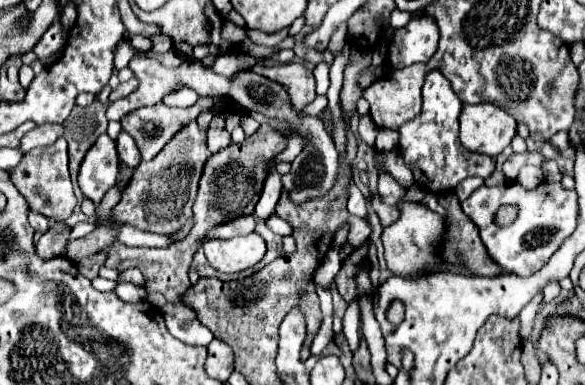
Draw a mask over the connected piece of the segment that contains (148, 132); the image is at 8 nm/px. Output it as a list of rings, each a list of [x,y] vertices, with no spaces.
[[[200,97],[192,107],[186,107],[186,109],[176,109],[176,107],[166,107],[164,103],[158,103],[158,105],[150,105],[150,107],[140,107],[132,113],[128,113],[126,117],[122,117],[122,127],[126,133],[130,133],[140,149],[140,157],[142,161],[150,161],[152,157],[156,157],[160,153],[160,149],[184,127],[188,125],[190,121],[196,121],[196,117],[202,113],[202,111],[208,111],[212,109],[212,99],[204,99]]]

